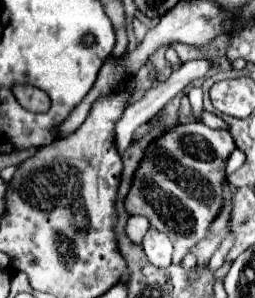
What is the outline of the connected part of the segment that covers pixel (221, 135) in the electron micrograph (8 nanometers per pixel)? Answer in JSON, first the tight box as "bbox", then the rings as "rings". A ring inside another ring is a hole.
{"bbox":[124,122,234,264],"rings":[[[188,122],[164,130],[164,134],[144,150],[128,196],[124,198],[124,210],[148,218],[152,228],[168,234],[174,244],[174,264],[180,264],[192,244],[206,236],[206,228],[210,228],[216,218],[222,206],[220,182],[224,178],[226,158],[234,148],[228,130],[214,130],[202,122]]]}

